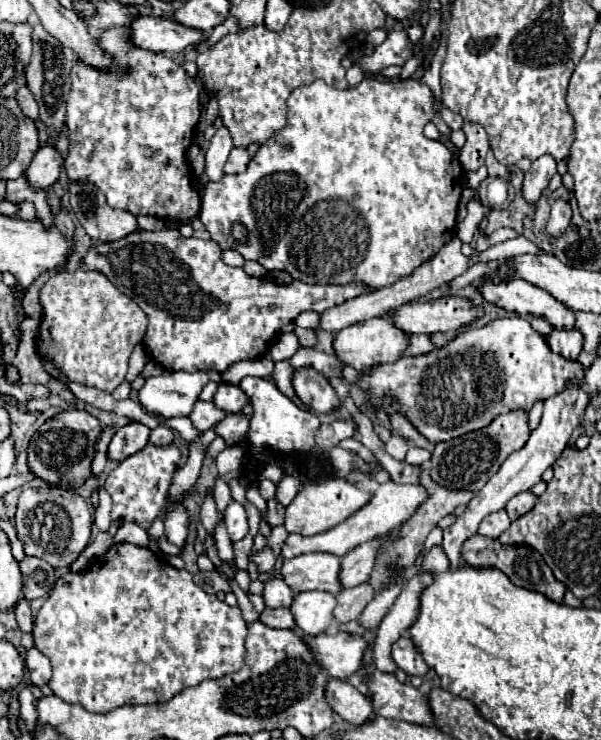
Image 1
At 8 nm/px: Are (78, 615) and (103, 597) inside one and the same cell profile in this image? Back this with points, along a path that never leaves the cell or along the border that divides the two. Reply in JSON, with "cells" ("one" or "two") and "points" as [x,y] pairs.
{"cells":"one","points":[[90,610]]}

